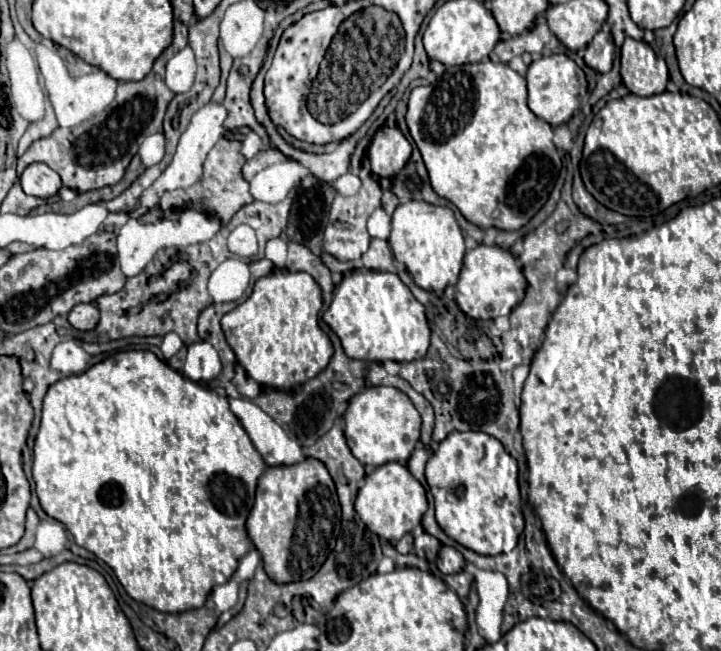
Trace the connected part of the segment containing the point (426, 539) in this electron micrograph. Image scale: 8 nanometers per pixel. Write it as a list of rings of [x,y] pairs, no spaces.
[[[420,532],[420,534],[416,534],[416,538],[414,538],[415,554],[420,556],[420,558],[430,560],[430,562],[436,560],[440,547],[441,543],[438,542],[434,536],[426,534],[426,532]]]

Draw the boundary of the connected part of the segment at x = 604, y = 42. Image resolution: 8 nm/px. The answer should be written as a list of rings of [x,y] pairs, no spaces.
[[[600,30],[594,40],[588,44],[586,54],[584,54],[584,62],[588,68],[604,74],[610,72],[612,68],[612,60],[614,60],[614,42],[610,32]]]

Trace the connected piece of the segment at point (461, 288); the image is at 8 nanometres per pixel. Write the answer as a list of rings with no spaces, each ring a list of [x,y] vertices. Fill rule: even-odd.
[[[480,244],[478,248],[468,250],[464,256],[464,266],[456,284],[456,304],[466,316],[474,320],[492,320],[510,314],[512,308],[522,302],[526,286],[528,282],[518,266],[518,260],[508,250]]]

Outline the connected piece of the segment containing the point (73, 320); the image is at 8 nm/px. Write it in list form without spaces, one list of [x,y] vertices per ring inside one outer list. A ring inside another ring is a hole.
[[[94,302],[76,304],[68,314],[68,322],[76,330],[94,330],[98,320],[100,320],[100,312],[98,312],[98,306]]]

